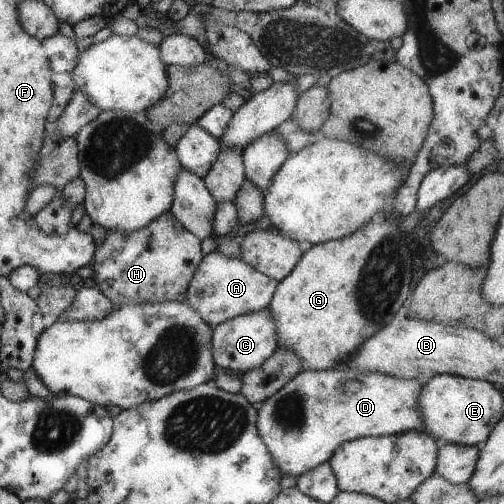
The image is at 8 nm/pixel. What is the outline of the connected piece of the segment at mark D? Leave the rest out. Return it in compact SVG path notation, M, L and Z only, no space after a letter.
M350 368L303 370L257 406L257 432L282 475L297 478L302 472L331 460L334 450L346 441L423 431L422 412L418 408L418 396L422 388L424 384L419 379L399 379L379 372L356 372Z

